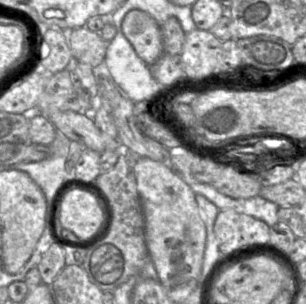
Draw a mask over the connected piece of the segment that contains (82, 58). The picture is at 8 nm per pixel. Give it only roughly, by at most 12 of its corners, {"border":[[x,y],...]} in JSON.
{"border":[[85,26],[69,37],[74,61],[104,62],[108,44]]}

